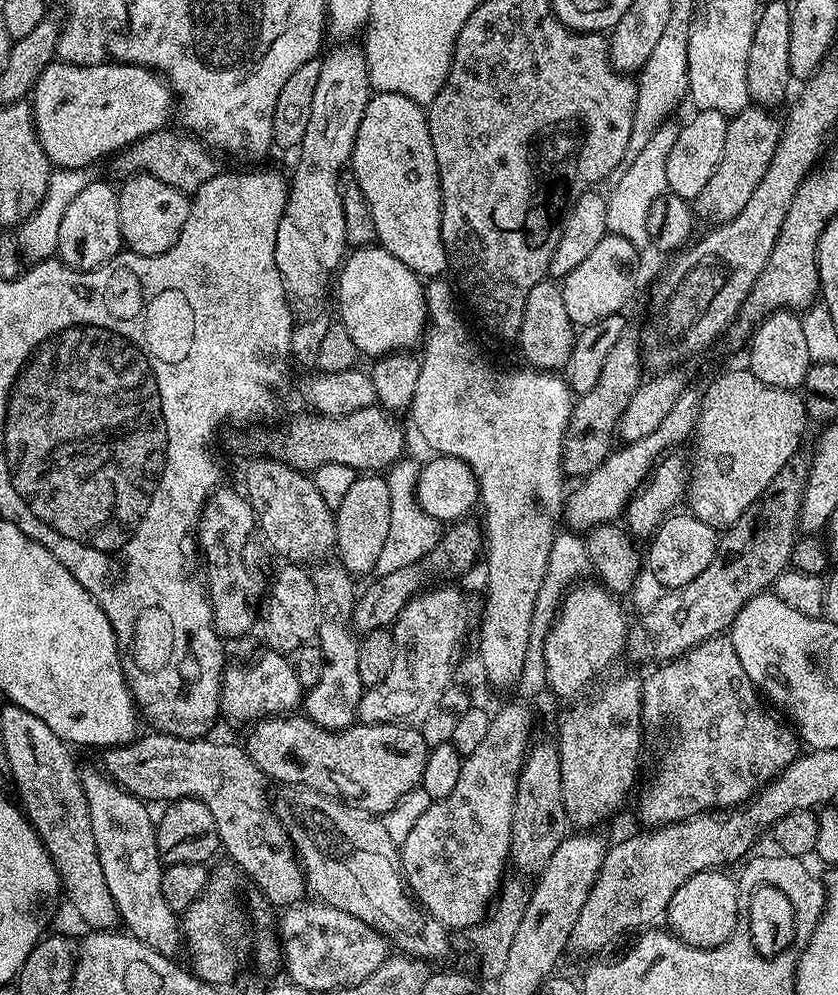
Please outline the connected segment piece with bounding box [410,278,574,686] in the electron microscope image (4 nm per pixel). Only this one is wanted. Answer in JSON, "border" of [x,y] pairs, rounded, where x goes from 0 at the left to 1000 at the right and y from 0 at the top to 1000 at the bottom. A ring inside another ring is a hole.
{"border":[[[516,279],[510,282],[506,298],[511,305],[511,329],[508,339],[504,344],[504,357],[501,358],[501,375],[499,376],[499,388],[494,391],[494,400],[489,411],[489,419],[496,425],[496,430],[501,433],[501,438],[517,451],[517,455],[537,460],[547,460],[561,468],[566,480],[573,489],[570,499],[572,510],[578,510],[578,523],[575,522],[575,543],[580,548],[580,563],[582,559],[582,596],[578,599],[578,620],[573,623],[573,665],[581,681],[592,689],[617,688],[621,684],[622,675],[626,665],[632,658],[630,646],[635,643],[637,632],[635,622],[637,621],[637,609],[642,601],[642,593],[647,593],[647,585],[652,581],[652,569],[656,565],[656,553],[659,546],[663,544],[666,532],[663,526],[669,526],[671,516],[675,511],[675,491],[673,492],[673,437],[678,431],[678,425],[683,419],[683,407],[685,405],[685,395],[678,388],[678,383],[672,377],[663,374],[650,374],[641,372],[634,368],[624,368],[617,374],[600,374],[597,370],[591,370],[580,359],[573,355],[570,347],[563,343],[563,334],[558,331],[556,323],[549,319],[549,314],[544,311],[544,297],[541,286],[533,285],[533,280]]]}

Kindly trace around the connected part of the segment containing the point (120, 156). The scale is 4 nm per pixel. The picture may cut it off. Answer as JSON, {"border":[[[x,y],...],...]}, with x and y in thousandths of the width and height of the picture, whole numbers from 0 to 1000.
{"border":[[[192,131],[172,137],[153,149],[147,149],[143,153],[137,154],[131,161],[134,169],[143,176],[143,179],[168,175],[183,177],[191,183],[198,183],[198,187],[208,187],[208,191],[232,195],[237,189],[246,187],[246,183],[251,183],[251,179],[259,177],[259,154],[233,136],[221,135],[218,132],[215,132],[216,134],[200,132]]]}

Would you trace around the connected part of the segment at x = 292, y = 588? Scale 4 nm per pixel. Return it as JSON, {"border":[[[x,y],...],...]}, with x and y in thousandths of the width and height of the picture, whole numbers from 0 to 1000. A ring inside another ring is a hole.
{"border":[[[338,566],[325,589],[325,605],[314,602],[308,611],[307,632],[316,647],[326,655],[352,656],[360,648],[371,646],[378,637],[379,601],[376,600],[371,576],[356,567]]]}

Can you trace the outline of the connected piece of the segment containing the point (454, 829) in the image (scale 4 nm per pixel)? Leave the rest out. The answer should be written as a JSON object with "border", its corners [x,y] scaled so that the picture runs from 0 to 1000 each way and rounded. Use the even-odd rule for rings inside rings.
{"border":[[[606,708],[597,717],[591,717],[585,726],[585,734],[580,734],[580,743],[568,751],[566,758],[554,761],[551,778],[547,778],[547,790],[542,790],[541,796],[532,802],[518,804],[513,810],[513,814],[508,814],[508,818],[504,818],[504,822],[499,822],[494,834],[489,834],[489,839],[484,841],[484,846],[476,849],[477,870],[490,899],[505,910],[512,921],[517,921],[524,929],[530,930],[536,935],[543,935],[543,933],[562,935],[567,933],[574,925],[581,922],[597,895],[597,889],[604,880],[604,877],[601,877],[601,867],[604,869],[607,867],[611,855],[611,807],[616,801],[616,783],[625,769],[625,761],[630,759],[632,745],[636,743],[634,740],[635,716],[632,713],[624,712],[621,708]]]}

